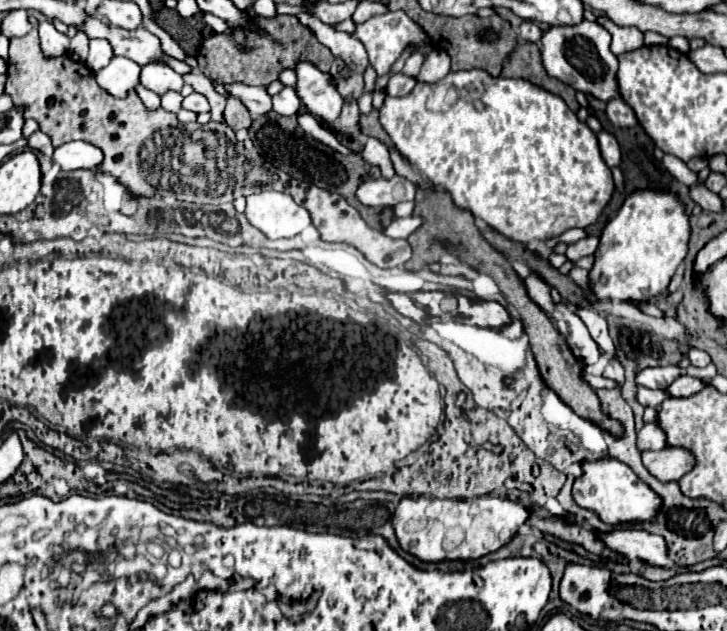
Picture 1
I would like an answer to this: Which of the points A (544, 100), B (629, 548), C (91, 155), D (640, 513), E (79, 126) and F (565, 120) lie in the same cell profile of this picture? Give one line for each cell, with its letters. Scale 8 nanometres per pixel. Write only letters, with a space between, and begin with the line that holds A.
A F
B
C
D
E

